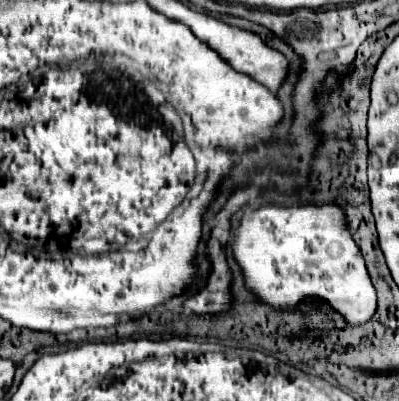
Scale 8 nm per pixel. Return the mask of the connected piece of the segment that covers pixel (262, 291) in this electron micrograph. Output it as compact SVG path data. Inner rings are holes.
M305 206L305 208L259 208L259 210L249 210L243 220L241 220L241 226L239 226L239 232L237 232L237 238L235 238L235 244L233 244L233 250L235 250L235 260L239 262L243 274L245 274L245 282L247 282L247 288L251 292L255 292L263 302L271 304L273 308L283 308L283 306L293 306L293 304L299 304L303 298L319 298L319 300L325 300L333 310L337 310L341 316L345 316L345 320L349 324L365 324L377 310L377 296L375 296L375 288L367 276L367 268L365 268L365 262L361 258L361 252L359 248L355 246L351 234L347 232L347 222L343 218L343 212L341 208L337 206Z

